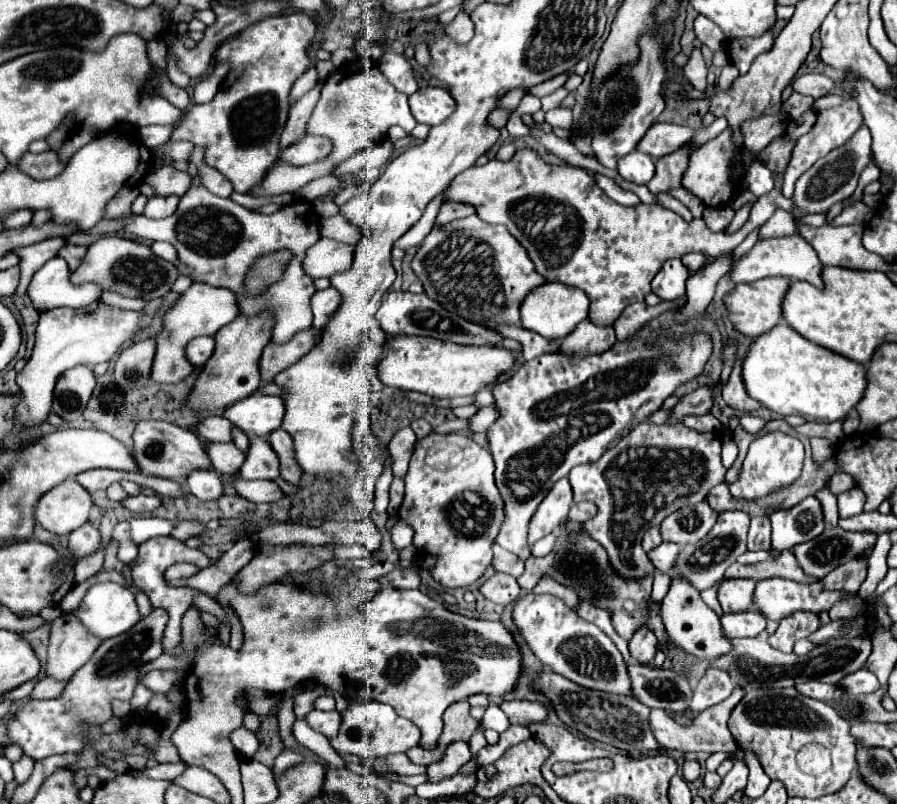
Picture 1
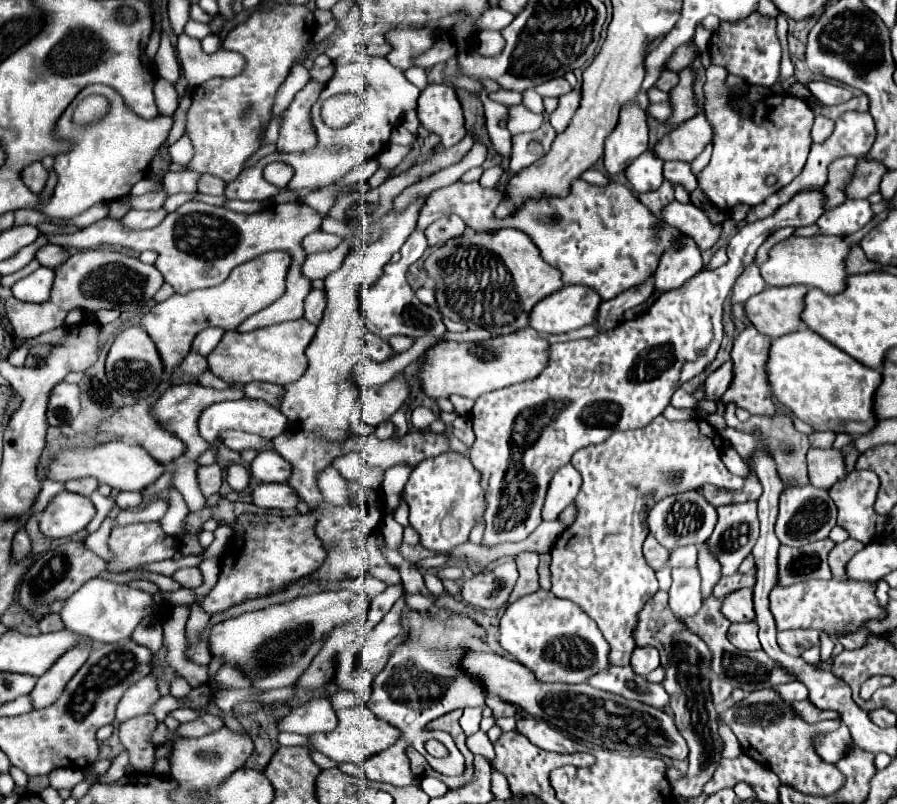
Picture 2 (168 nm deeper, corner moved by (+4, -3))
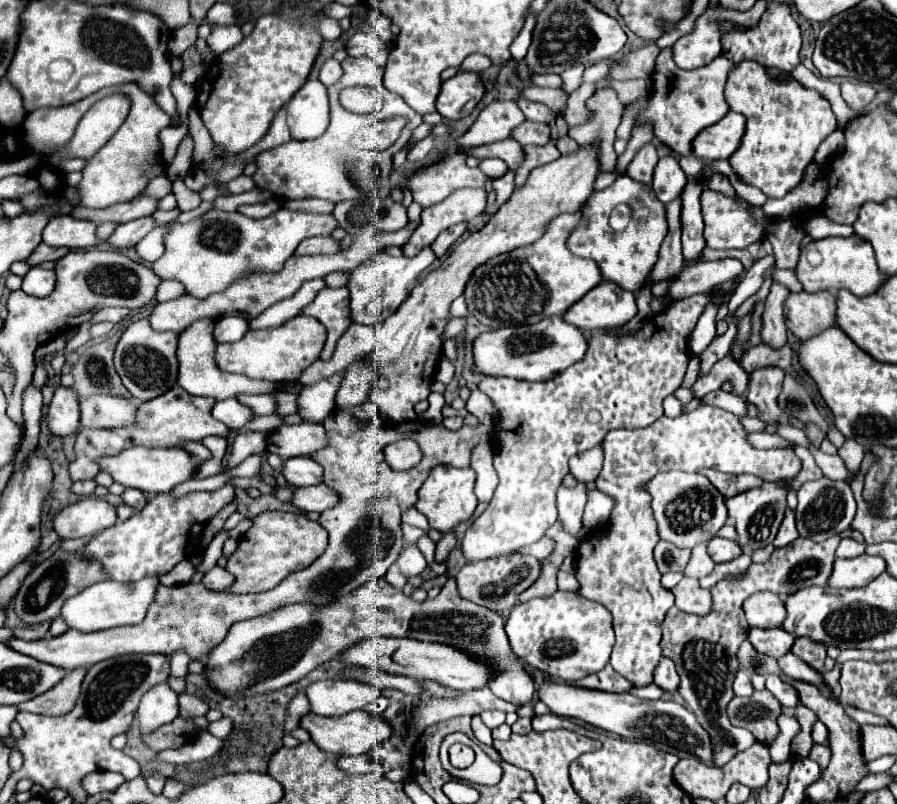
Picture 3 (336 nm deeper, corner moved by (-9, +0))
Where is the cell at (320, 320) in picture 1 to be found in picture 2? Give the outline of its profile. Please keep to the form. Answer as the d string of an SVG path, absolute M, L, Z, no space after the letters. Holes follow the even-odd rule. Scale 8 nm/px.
M311 290L305 298L305 318L311 322L311 324L319 324L321 318L323 318L323 312L325 312L325 292L323 290Z

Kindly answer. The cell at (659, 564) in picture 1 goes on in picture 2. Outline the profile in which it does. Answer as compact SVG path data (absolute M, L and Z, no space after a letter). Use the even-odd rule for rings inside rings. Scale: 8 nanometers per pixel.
M697 546L671 550L669 566L671 568L675 568L675 566L697 566Z

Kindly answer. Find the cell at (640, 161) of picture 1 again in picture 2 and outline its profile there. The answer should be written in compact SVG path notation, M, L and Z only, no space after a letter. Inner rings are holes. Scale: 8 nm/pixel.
M647 150L625 170L625 176L631 182L635 194L657 190L663 184L663 162Z

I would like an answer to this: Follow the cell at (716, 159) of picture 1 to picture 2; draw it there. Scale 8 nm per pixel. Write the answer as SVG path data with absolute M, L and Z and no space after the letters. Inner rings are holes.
M709 66L705 70L705 102L703 102L703 110L709 118L709 122L713 124L715 130L715 138L713 138L713 156L711 162L707 164L707 168L697 176L699 180L699 188L707 194L707 198L721 210L731 210L737 204L761 204L767 196L771 196L773 192L781 190L783 186L787 186L805 166L807 154L811 150L811 126L813 126L813 118L815 112L809 106L809 102L805 102L803 98L791 96L791 94L769 94L763 100L759 100L755 104L755 110L751 116L743 116L733 108L735 102L735 92L733 88L729 88L725 84L727 80L727 70L721 66ZM767 176L775 176L777 182L773 186L769 186L765 180Z

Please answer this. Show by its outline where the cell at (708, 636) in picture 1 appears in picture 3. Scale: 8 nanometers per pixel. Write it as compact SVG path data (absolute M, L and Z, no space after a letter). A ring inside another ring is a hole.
M702 543L702 545L698 545L698 547L694 547L694 551L692 551L692 557L690 557L690 561L688 561L688 565L686 565L686 569L684 569L684 575L686 577L706 577L706 575L710 575L710 571L714 569L714 561L710 559L710 555L706 553L706 543Z

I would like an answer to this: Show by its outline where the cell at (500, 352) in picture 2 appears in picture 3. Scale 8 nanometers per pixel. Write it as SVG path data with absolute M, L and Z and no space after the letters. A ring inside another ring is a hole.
M548 317L536 325L504 327L478 335L472 343L474 373L482 377L512 377L520 381L546 381L562 373L586 353L584 333L562 317Z

